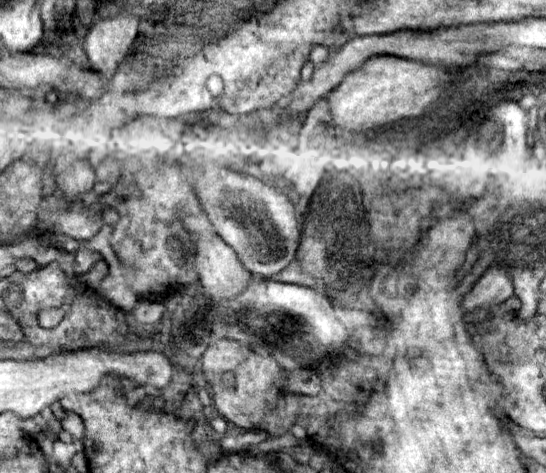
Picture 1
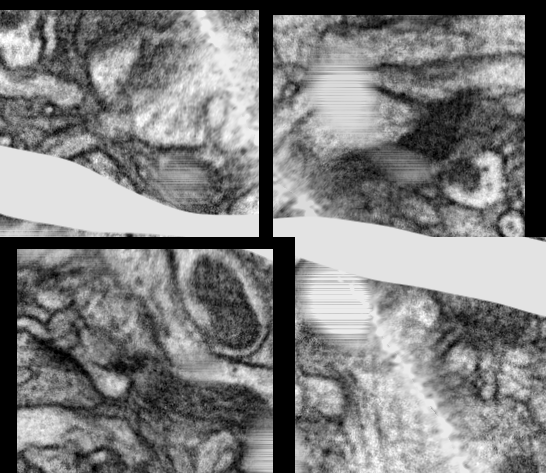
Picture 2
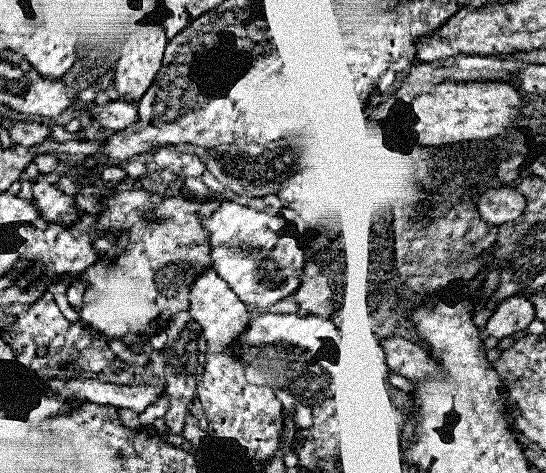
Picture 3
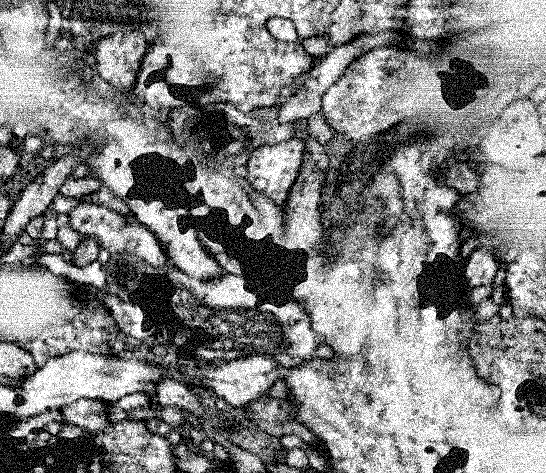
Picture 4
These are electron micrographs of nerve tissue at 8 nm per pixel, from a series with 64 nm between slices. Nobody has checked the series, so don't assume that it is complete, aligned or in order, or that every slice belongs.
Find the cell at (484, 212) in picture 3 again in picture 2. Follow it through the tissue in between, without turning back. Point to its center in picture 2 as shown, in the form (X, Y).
(421, 211)

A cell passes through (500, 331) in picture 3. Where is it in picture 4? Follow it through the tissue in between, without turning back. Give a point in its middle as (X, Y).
(480, 270)

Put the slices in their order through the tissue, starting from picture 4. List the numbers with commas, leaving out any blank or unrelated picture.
4, 2, 1, 3

